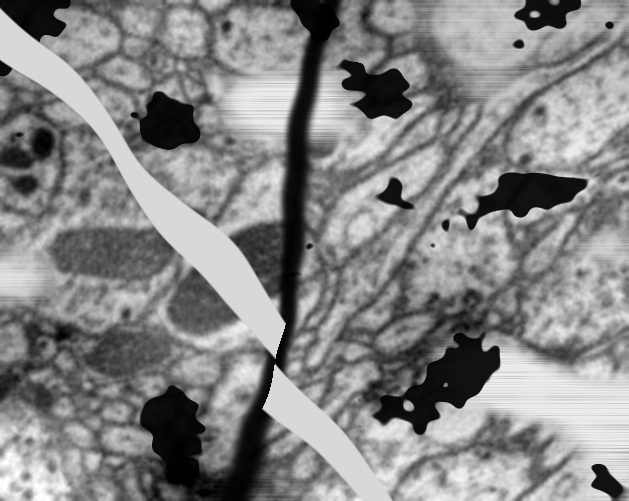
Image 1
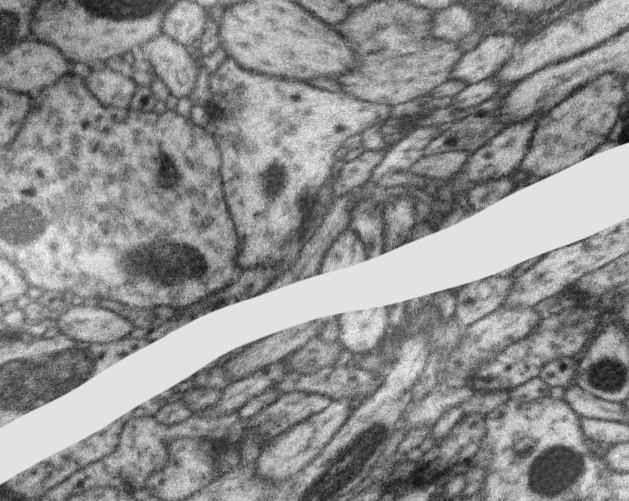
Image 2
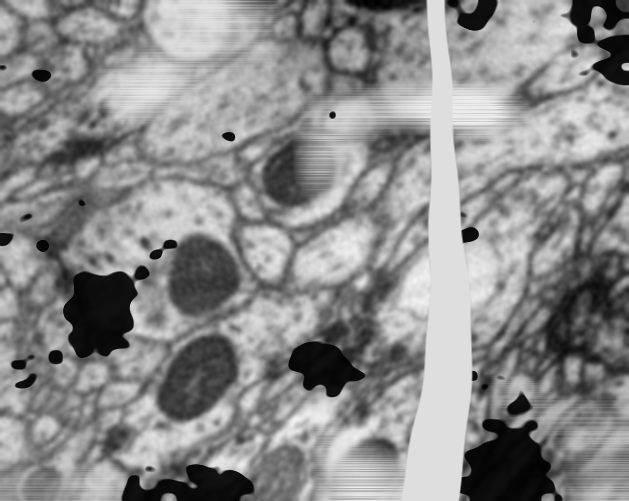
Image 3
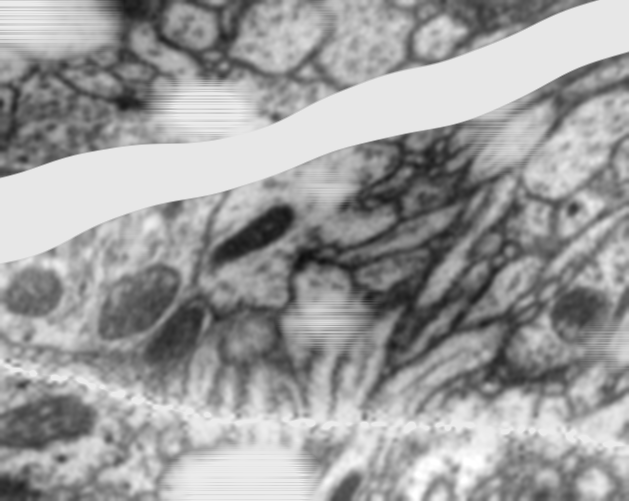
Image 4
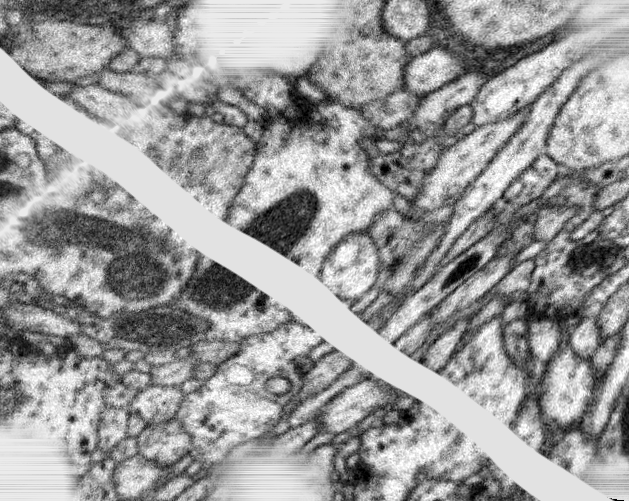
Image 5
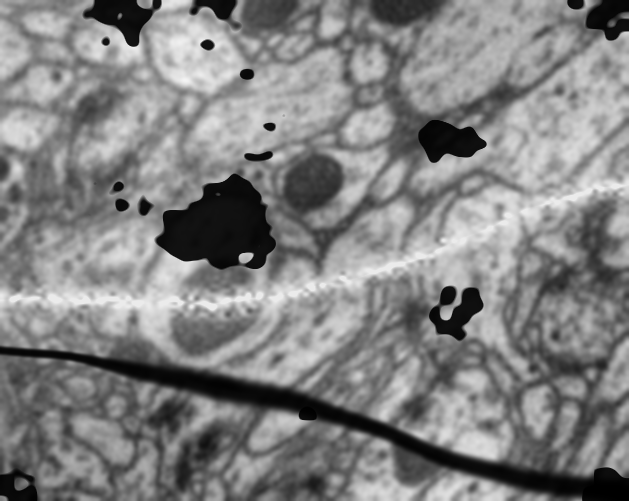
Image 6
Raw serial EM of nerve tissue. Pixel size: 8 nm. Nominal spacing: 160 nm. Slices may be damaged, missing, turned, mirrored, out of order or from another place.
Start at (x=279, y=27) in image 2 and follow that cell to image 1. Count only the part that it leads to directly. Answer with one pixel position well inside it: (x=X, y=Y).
(x=254, y=41)

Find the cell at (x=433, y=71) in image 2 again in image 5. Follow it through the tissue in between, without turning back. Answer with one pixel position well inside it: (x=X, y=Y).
(x=358, y=60)

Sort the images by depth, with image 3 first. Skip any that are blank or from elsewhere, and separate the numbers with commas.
3, 6, 1, 5, 4, 2

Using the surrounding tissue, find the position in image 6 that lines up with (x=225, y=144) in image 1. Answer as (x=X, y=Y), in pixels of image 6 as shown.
(x=186, y=177)

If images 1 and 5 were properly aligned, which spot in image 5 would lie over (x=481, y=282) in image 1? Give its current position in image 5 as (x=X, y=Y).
(x=511, y=252)

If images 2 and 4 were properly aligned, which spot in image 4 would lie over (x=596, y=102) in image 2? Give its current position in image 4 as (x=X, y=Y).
(x=587, y=131)

